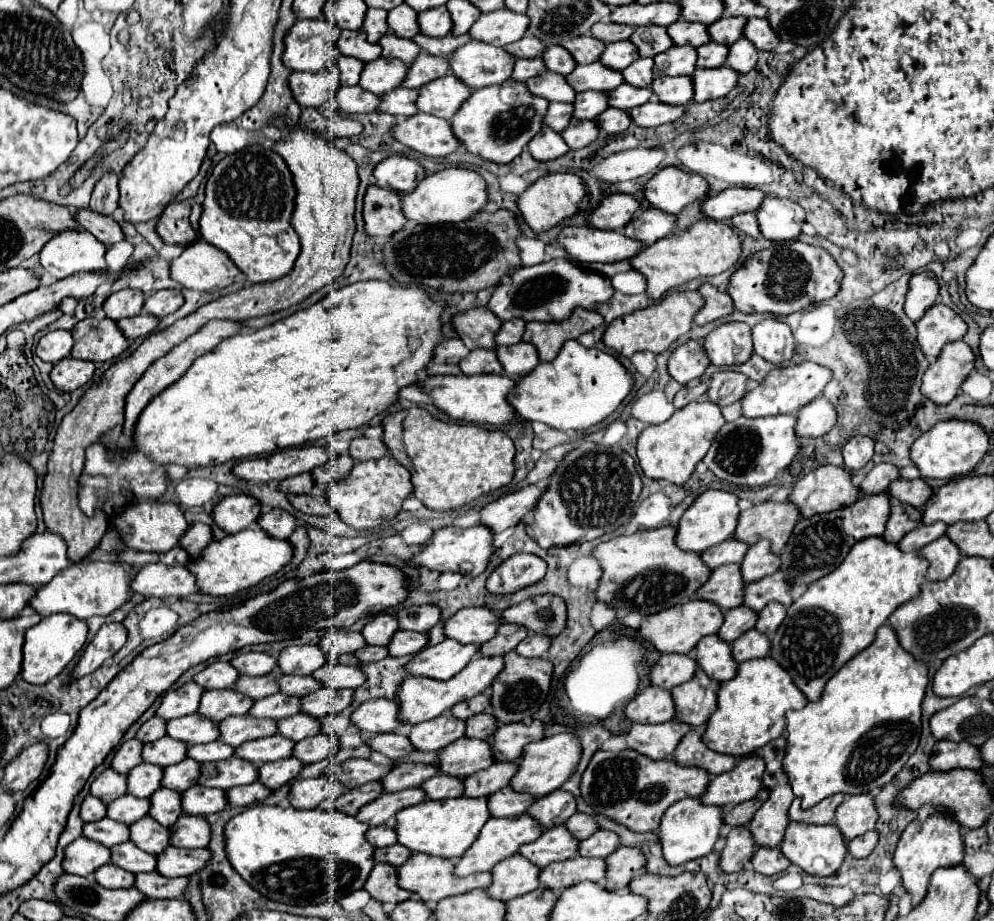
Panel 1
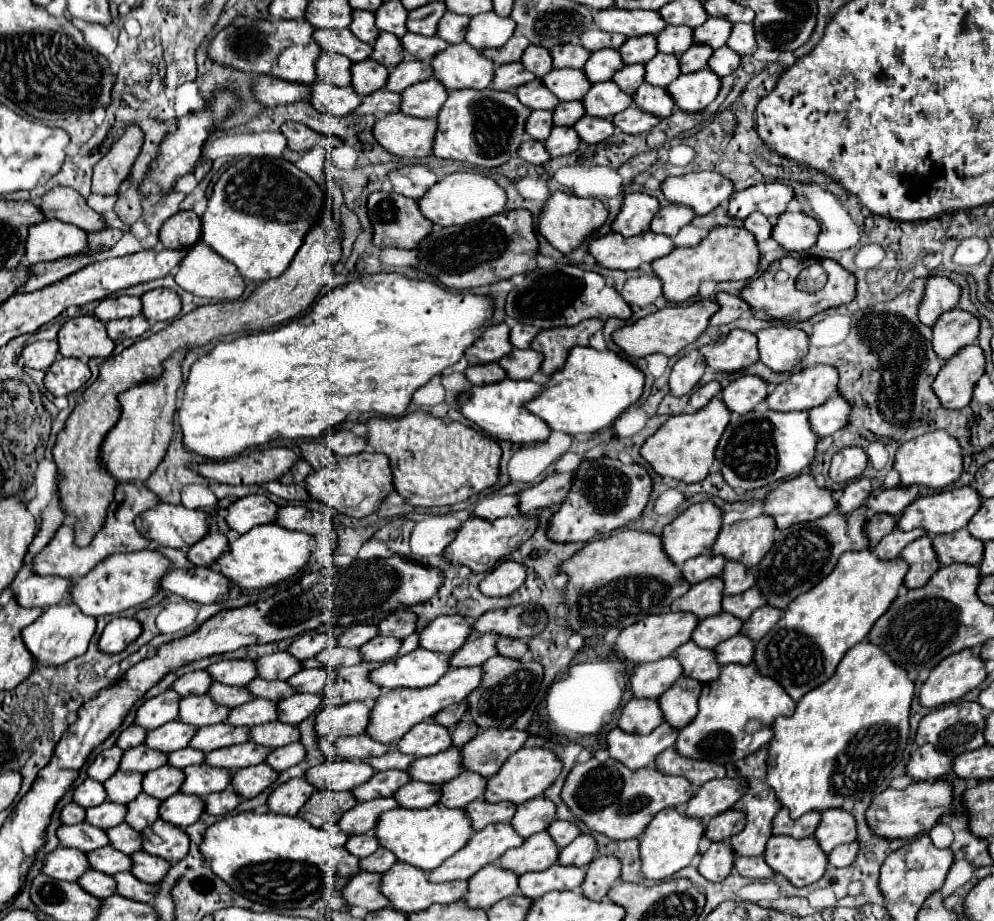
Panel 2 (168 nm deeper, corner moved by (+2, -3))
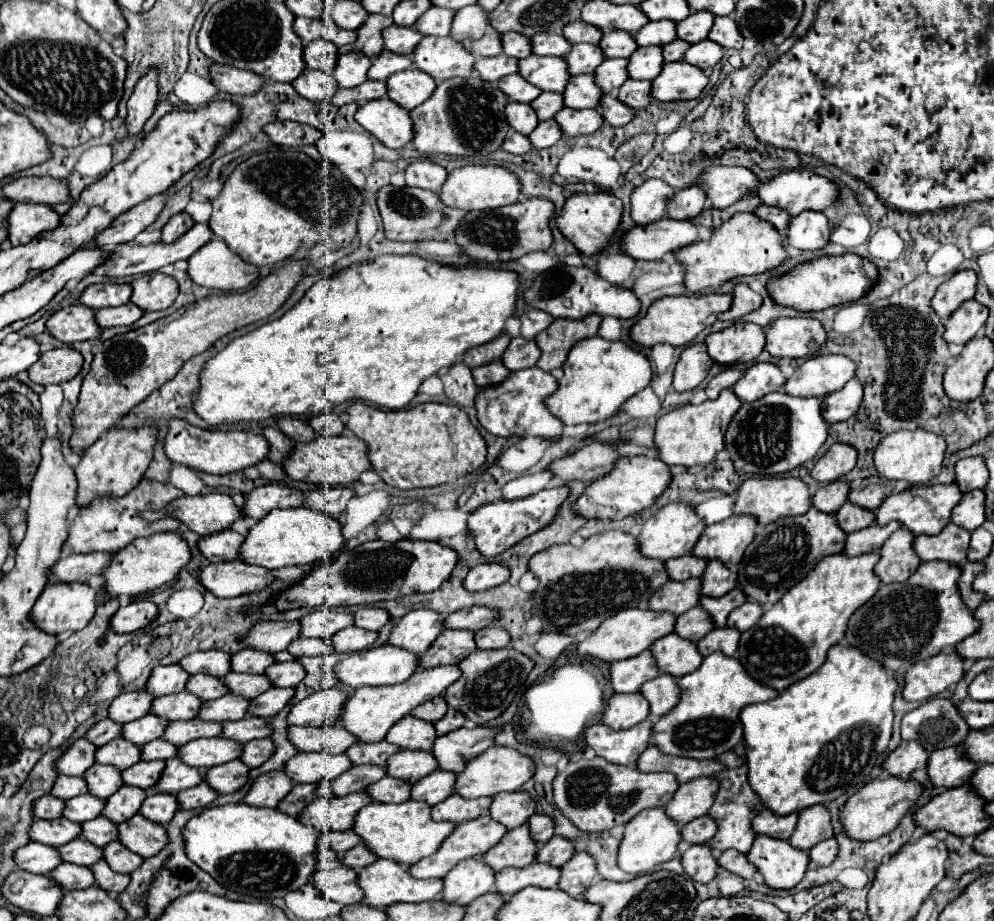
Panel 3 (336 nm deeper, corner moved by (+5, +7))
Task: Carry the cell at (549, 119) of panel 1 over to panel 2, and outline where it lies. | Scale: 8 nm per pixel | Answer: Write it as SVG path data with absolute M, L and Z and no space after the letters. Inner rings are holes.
M534 110L534 112L530 114L528 122L526 122L526 132L528 132L532 138L544 142L544 140L548 138L552 126L554 126L554 124L552 124L552 112L548 112L548 110Z

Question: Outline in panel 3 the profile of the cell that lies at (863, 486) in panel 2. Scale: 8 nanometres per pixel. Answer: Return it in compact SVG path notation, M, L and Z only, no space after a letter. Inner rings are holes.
M837 480L837 482L831 482L831 484L825 484L821 486L813 496L811 496L811 504L819 510L819 512L835 512L845 500L847 500L847 492L849 492L849 486L847 482L843 480Z

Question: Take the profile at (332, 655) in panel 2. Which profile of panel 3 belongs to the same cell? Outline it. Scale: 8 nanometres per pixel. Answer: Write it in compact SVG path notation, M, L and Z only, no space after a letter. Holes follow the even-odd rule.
M297 638L295 644L289 644L287 652L293 654L295 658L301 658L301 656L317 656L317 654L323 656L331 652L331 648L323 638Z

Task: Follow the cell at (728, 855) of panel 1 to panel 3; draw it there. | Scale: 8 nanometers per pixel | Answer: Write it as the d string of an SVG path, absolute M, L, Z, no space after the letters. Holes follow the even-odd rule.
M707 844L691 846L681 856L681 864L683 864L685 874L701 884L711 882L717 872L717 860L711 856L711 848Z

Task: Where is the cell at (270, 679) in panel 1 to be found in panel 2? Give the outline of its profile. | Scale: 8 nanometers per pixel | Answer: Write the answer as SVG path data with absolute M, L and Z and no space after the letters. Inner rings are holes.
M214 682L210 686L208 694L214 702L218 702L222 706L228 706L228 708L236 708L236 706L252 700L252 694L250 694L250 690L246 690L246 686L236 688L236 686L224 686L220 682Z

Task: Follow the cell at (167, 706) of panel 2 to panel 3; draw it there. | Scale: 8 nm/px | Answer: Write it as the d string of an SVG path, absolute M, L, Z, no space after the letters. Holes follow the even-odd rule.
M131 692L117 696L109 706L109 718L117 724L127 724L131 720L137 720L145 714L149 714L153 696L149 692Z

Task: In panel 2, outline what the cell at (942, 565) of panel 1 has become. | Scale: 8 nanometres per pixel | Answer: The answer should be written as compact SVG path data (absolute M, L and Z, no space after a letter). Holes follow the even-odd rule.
M922 536L922 538L914 540L912 544L908 544L902 550L902 558L910 564L910 570L904 578L906 588L924 586L928 582L928 578L932 578L932 574L936 574L936 570L940 570L940 564L936 562L936 552L932 550L930 536Z

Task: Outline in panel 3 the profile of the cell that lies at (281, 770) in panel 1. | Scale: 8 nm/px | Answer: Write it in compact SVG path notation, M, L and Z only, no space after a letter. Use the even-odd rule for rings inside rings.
M233 760L221 766L209 768L203 780L207 784L213 784L213 788L219 794L231 794L231 792L237 792L247 782L247 774L249 774L249 768L241 764L241 760Z

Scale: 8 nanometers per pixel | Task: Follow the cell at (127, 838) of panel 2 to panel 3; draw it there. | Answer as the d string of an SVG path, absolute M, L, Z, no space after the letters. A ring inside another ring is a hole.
M97 816L97 818L81 824L81 838L103 848L105 844L117 840L117 824L105 820L103 816Z

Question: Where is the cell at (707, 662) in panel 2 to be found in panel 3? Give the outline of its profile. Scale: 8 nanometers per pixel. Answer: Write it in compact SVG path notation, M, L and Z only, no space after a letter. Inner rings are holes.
M669 634L661 640L655 640L649 648L659 672L671 674L675 678L685 676L685 672L693 672L701 662L703 656L697 652L697 646L677 634Z

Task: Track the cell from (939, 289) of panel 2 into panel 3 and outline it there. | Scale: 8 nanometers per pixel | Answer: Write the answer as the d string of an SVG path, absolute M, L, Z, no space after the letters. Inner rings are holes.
M959 270L937 288L931 306L941 318L949 318L963 302L971 300L975 292L977 292L977 274L973 270Z

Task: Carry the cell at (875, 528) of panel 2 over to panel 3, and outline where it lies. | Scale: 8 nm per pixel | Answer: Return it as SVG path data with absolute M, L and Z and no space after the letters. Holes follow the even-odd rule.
M845 502L837 512L833 512L837 524L841 524L841 530L845 534L851 534L855 530L861 530L865 526L871 526L875 522L875 514L861 508L861 506L855 506L851 502Z

